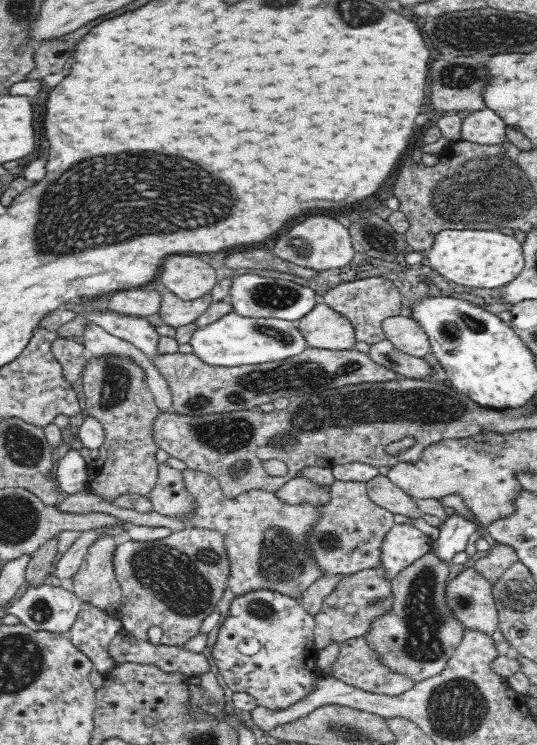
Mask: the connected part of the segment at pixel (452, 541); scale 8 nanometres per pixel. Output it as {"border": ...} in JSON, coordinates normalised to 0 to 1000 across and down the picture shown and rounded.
{"border":[[[847,685],[845,691],[838,691],[832,699],[825,701],[818,714],[818,722],[806,730],[808,742],[831,756],[844,756],[844,748],[853,741],[868,738],[868,730],[875,719],[898,707],[881,690],[873,697],[857,693]]]}

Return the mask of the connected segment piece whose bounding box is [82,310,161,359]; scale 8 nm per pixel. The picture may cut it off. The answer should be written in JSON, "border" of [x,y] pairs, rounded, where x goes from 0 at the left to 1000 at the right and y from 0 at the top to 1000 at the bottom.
{"border":[[[168,417],[160,423],[175,435],[196,440],[205,448],[244,459],[276,481],[283,482],[294,474],[298,447],[291,438],[270,426],[251,426],[216,420],[212,417]]]}

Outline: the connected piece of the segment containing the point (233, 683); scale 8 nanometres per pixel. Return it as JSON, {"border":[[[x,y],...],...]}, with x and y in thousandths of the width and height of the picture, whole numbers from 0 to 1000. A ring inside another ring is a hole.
{"border":[[[475,792],[473,796],[438,801],[430,808],[393,878],[412,909],[434,929],[466,933],[480,942],[480,949],[529,953],[574,937],[574,932],[590,925],[588,919],[600,910],[601,903],[588,889],[594,872],[585,867],[585,844],[585,828],[561,812],[557,804],[507,792]]]}

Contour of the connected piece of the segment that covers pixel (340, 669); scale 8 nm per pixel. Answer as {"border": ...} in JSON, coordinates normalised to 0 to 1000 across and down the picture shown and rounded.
{"border":[[[667,855],[652,860],[641,860],[631,864],[633,878],[620,891],[620,909],[659,921],[708,933],[736,934],[750,932],[764,926],[773,918],[773,913],[739,899],[730,899],[719,894],[706,883],[706,878],[693,870],[680,855]]]}

